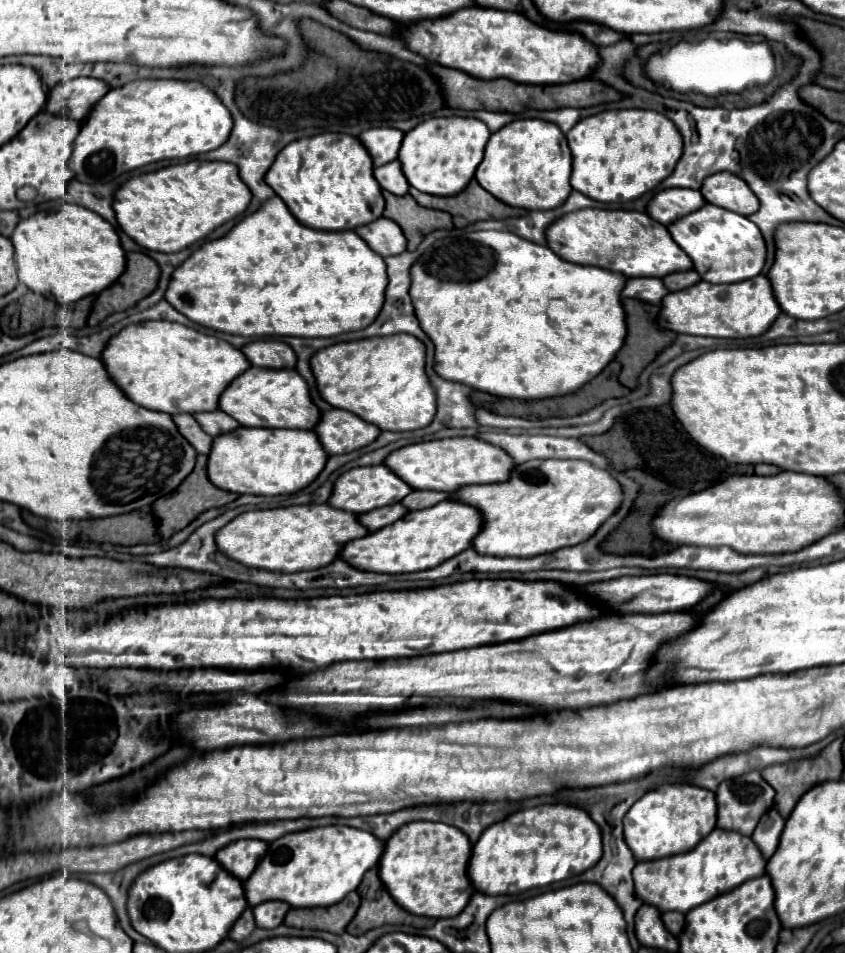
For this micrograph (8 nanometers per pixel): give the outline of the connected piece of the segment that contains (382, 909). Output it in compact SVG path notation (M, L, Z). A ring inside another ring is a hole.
M378 868L368 870L368 874L364 874L360 886L358 886L358 894L362 898L362 904L354 916L354 920L348 924L346 932L350 934L364 934L372 928L378 928L382 924L406 924L406 922L422 922L424 926L428 926L428 922L432 924L434 920L428 918L416 918L412 914L408 914L406 910L402 910L394 898L388 894L388 890L380 884L378 878Z

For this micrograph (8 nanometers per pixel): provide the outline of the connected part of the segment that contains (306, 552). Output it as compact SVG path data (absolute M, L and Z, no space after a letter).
M306 504L244 512L216 532L216 546L224 550L228 558L248 568L290 574L330 564L346 542L366 534L368 530L360 526L356 514L336 510L328 504Z

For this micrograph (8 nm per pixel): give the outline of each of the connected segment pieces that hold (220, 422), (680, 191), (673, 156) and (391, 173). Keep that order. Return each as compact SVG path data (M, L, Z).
M220 410L200 412L200 414L192 414L192 416L196 418L196 422L200 422L200 428L210 436L218 436L218 434L238 428L238 422L234 422L234 418L230 418L228 414L224 414Z
M666 188L660 190L648 204L646 212L660 224L668 226L674 220L698 210L706 200L700 192L688 188Z
M606 110L582 118L566 138L572 150L572 188L606 204L630 202L656 188L682 156L680 132L654 110Z
M398 160L388 162L384 166L378 166L374 170L374 178L384 190L388 190L388 192L392 192L396 196L404 196L408 192L408 188L410 188L406 176L402 174L402 168L400 168Z

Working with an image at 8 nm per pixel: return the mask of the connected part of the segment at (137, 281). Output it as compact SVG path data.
M128 252L124 274L98 294L88 316L88 326L96 326L106 316L126 310L138 300L146 298L156 288L158 278L160 268L150 256L142 252Z

